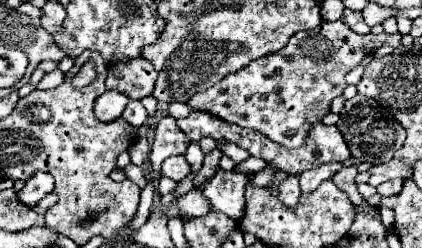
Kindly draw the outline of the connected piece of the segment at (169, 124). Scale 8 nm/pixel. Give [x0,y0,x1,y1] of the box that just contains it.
[150,116,190,178]

